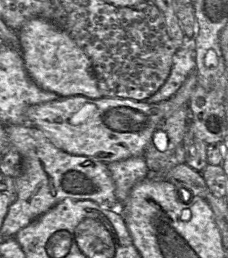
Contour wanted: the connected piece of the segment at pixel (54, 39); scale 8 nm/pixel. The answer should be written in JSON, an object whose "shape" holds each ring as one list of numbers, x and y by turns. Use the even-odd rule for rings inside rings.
{"shape":[[33,18,18,30,18,37,25,69,40,88,54,92,60,97,103,97,91,60,67,32,48,20]]}

